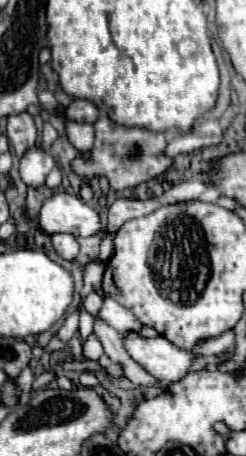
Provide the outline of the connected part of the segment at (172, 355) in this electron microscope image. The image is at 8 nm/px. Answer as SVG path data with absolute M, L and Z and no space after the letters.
M130 331L124 337L124 349L126 353L142 365L148 373L152 373L156 379L162 379L166 383L178 381L188 373L192 355L184 349L174 347L164 337L146 339L138 333Z

